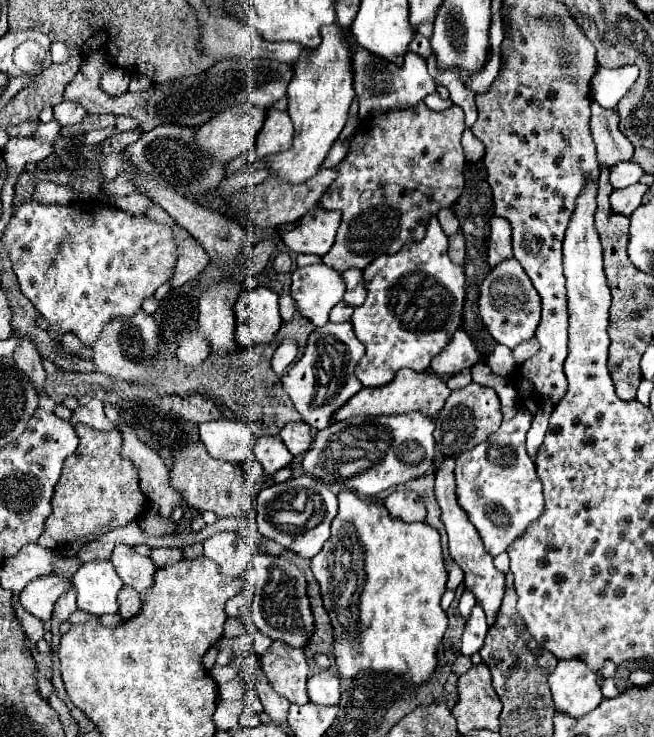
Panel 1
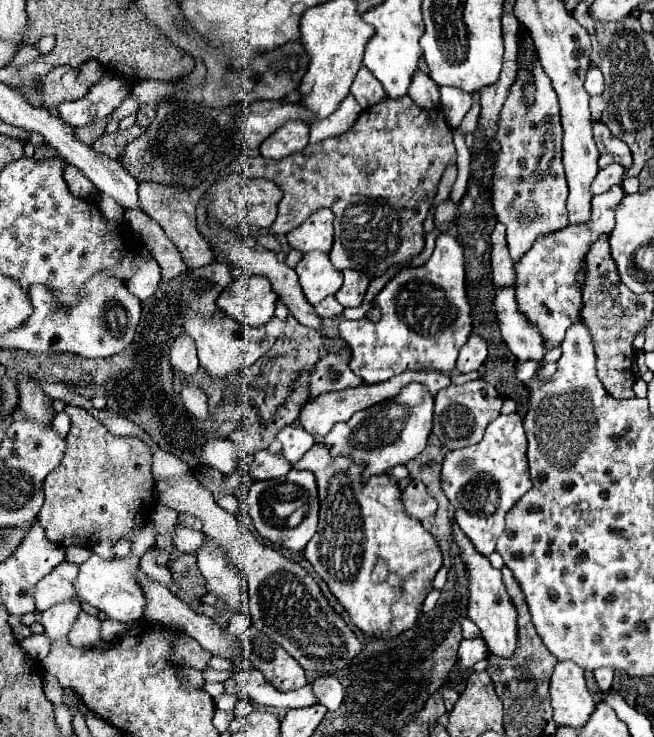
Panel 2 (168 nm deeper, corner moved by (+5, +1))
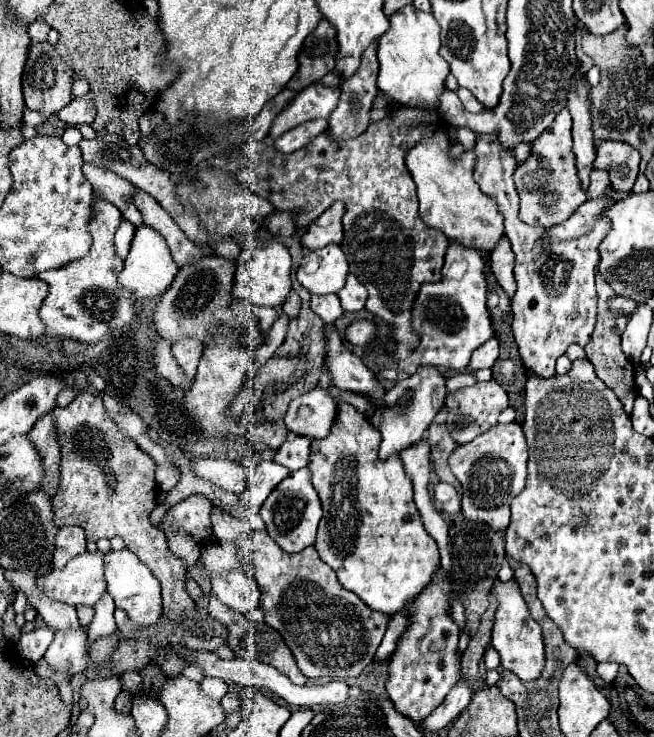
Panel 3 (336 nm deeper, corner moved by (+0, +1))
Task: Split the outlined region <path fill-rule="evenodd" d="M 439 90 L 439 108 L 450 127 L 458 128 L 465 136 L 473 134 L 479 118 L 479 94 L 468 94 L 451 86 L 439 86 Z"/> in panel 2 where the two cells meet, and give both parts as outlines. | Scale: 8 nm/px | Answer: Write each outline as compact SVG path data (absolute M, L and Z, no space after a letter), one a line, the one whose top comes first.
M439 86L441 95L440 110L444 112L451 128L457 128L466 113L472 108L472 96L462 89L451 86Z
M471 94L472 96L472 108L468 113L466 113L464 119L462 119L462 122L459 123L459 126L457 127L460 132L462 132L462 135L469 135L473 134L474 130L477 127L478 124L478 118L479 118L479 94Z

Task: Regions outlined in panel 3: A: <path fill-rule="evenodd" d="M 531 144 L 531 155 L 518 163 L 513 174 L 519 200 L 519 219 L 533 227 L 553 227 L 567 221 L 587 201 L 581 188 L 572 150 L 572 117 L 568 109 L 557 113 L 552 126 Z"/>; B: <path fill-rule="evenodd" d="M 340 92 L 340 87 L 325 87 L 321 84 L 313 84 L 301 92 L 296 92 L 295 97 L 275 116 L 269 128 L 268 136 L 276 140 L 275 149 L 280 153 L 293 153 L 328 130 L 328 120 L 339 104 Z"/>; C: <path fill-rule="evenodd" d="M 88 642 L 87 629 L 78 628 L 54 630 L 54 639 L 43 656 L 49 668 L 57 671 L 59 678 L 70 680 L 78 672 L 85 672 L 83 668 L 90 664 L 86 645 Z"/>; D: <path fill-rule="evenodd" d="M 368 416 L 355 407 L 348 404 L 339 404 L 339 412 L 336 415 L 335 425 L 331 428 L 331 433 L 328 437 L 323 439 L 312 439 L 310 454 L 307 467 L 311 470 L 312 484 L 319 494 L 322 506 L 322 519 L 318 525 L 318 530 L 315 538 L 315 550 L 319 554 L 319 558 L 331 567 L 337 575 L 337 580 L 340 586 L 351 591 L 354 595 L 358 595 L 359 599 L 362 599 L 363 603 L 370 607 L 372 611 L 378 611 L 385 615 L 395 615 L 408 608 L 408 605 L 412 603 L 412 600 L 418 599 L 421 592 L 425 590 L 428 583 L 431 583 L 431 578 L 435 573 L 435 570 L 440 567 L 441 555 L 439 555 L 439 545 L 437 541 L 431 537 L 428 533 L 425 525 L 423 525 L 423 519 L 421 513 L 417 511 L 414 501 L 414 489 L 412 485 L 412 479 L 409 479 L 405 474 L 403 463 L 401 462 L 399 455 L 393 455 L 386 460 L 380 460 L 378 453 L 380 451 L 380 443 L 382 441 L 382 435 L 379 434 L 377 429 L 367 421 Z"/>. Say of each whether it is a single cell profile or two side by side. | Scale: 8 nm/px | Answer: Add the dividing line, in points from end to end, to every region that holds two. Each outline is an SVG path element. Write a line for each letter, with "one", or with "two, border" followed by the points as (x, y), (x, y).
A: one
B: two, border (327, 120), (325, 118), (306, 120), (286, 130), (276, 140)
C: one
D: one

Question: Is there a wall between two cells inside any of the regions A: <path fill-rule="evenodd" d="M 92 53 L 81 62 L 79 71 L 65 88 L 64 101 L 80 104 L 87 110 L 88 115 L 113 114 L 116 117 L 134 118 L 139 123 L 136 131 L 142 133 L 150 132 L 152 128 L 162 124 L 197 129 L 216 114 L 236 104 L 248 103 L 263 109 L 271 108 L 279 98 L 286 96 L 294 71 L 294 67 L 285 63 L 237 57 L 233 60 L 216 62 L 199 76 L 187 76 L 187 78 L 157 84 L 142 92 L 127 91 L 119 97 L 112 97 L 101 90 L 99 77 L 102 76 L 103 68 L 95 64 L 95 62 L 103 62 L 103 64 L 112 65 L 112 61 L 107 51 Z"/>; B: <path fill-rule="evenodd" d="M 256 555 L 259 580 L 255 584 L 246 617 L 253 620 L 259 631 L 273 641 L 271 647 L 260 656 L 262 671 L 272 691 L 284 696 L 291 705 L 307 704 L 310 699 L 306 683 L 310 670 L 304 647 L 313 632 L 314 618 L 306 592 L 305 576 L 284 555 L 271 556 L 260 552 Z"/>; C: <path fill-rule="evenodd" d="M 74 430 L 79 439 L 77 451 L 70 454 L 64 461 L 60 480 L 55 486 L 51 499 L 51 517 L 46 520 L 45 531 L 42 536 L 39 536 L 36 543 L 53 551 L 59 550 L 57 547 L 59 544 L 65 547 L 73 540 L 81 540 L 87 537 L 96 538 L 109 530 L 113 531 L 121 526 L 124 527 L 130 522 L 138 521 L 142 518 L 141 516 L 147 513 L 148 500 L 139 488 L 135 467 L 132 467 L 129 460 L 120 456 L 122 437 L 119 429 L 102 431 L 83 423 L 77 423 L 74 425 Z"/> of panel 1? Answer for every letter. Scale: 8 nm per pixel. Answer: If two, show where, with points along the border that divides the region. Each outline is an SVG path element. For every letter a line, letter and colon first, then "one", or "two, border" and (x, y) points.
A: one
B: two, border (273, 641), (277, 639), (282, 640), (291, 646), (303, 649)
C: one

